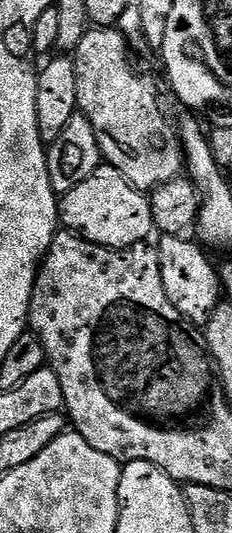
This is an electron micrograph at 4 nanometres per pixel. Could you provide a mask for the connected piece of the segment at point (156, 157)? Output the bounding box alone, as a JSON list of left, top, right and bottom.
[73,27,184,191]

